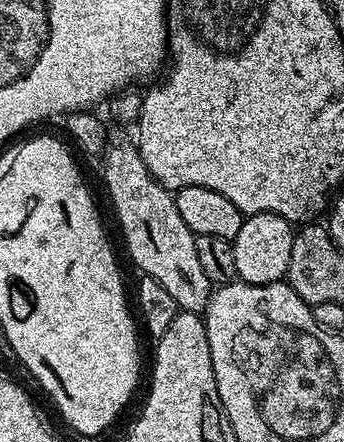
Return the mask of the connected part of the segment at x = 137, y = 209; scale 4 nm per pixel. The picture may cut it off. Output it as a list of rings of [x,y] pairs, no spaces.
[[[127,140],[108,143],[101,160],[103,184],[115,207],[115,216],[123,231],[123,244],[132,262],[140,268],[143,276],[152,276],[161,282],[180,310],[206,313],[213,285],[209,278],[205,278],[205,269],[197,259],[196,235],[181,219],[172,189],[161,186],[157,178],[149,174],[138,147],[132,141],[131,144]]]

